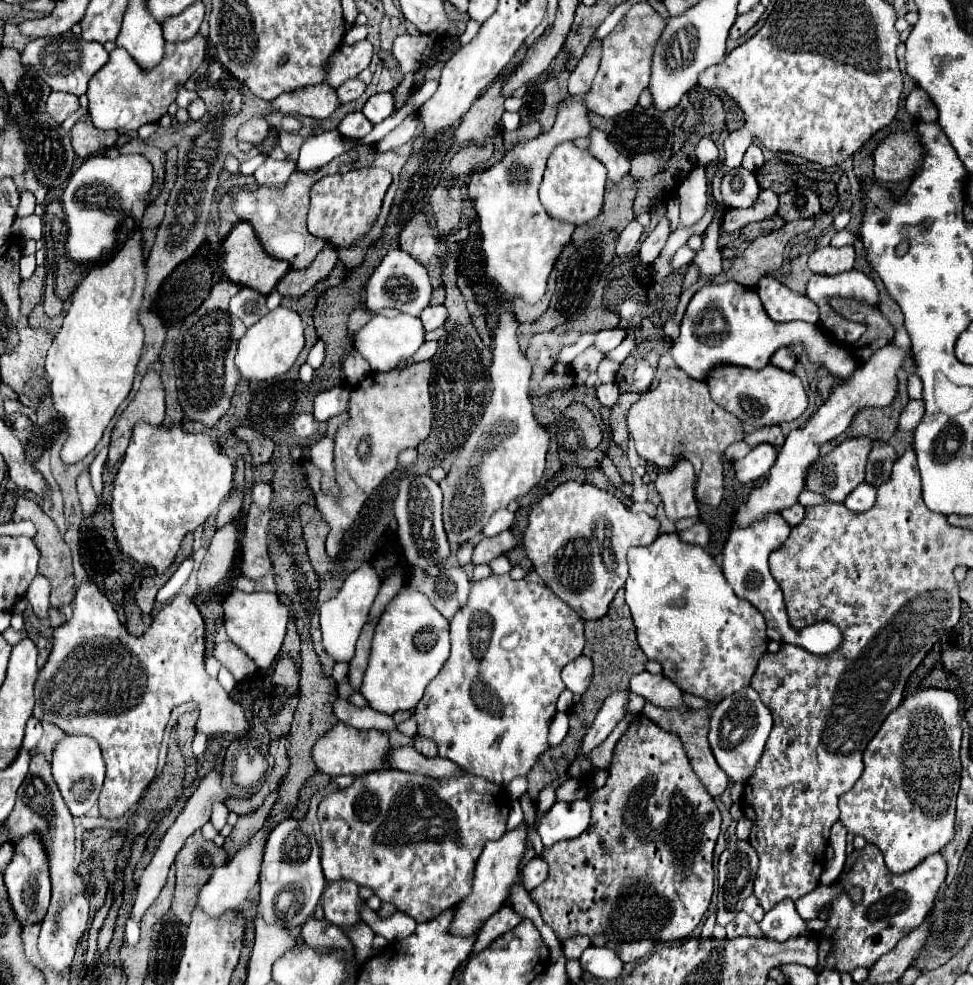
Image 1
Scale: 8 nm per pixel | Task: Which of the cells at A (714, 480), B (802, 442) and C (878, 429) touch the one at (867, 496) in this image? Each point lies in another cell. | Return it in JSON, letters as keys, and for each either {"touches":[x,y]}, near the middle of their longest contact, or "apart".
{"A":"apart","B":"apart","C":"apart"}

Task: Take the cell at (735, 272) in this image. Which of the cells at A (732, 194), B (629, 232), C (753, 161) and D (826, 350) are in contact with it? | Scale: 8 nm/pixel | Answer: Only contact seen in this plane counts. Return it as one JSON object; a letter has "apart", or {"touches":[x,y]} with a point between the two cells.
{"A":"apart","B":"apart","C":"apart","D":{"touches":[734,282]}}

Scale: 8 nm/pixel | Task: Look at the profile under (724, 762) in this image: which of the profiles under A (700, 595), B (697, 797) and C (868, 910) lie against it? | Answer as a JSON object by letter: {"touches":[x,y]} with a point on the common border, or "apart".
{"A":{"touches":[732,693]},"B":"apart","C":"apart"}

